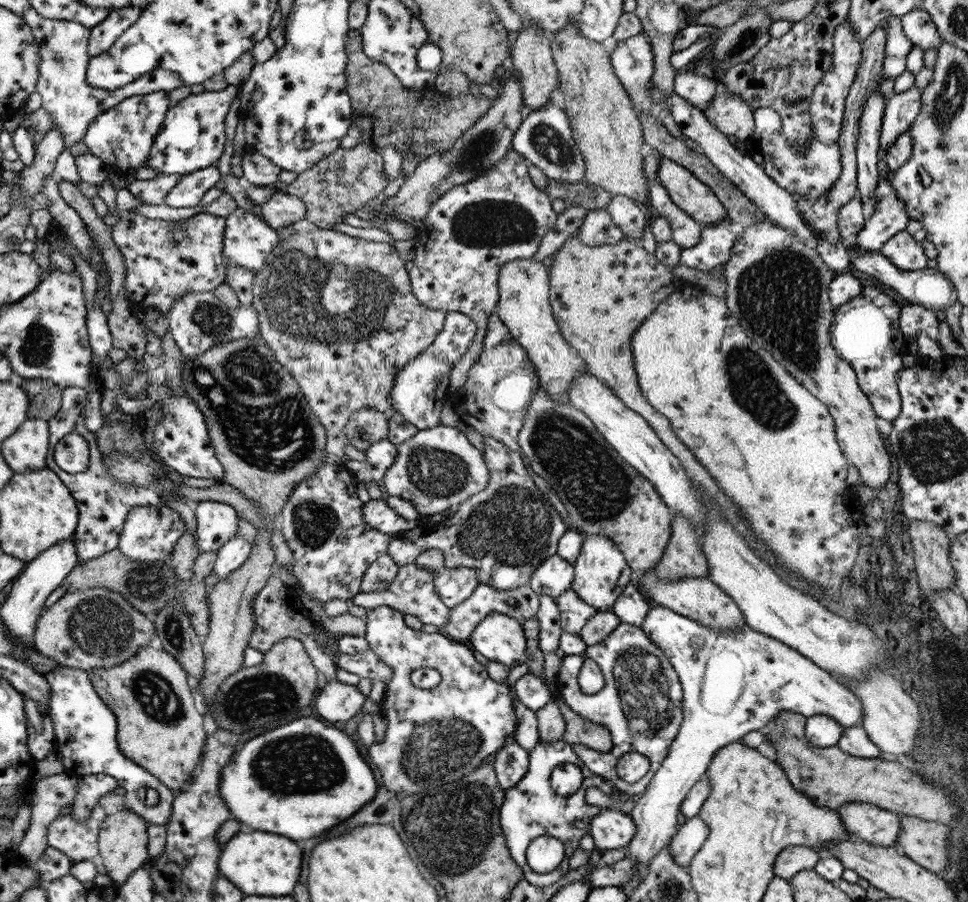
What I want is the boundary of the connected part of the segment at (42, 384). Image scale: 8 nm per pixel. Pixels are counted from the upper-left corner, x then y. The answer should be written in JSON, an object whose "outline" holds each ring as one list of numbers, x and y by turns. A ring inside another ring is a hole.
{"outline":[[25,378,18,381,29,396,29,420,49,422,61,407,62,388,52,380]]}

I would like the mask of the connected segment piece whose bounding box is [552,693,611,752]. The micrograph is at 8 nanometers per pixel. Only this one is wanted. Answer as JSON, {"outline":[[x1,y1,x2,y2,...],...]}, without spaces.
{"outline":[[553,693,553,695,552,700,557,703,565,720,566,730,563,740,566,743,569,745,580,743,600,752,608,752,611,749,610,731,602,725,583,719,565,704,565,700,562,700,558,693]]}

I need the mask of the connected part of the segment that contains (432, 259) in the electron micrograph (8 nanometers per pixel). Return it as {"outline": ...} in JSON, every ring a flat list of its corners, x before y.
{"outline":[[513,148,506,153,506,157,480,173,478,177,454,186,440,196,432,203,427,214,422,227,412,238,416,253,412,265,408,267,408,274,413,293,422,305,444,313,464,313,477,326,474,340,468,346,466,354,452,366,449,391,457,394,463,388,470,368,482,354,488,318,496,312,499,300,498,278,502,266,513,260,533,258,544,234,553,229,558,214,552,209,552,198,532,183,525,158]]}

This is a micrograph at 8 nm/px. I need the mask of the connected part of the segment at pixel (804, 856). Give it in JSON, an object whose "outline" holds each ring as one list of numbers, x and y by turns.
{"outline":[[805,846,786,847,776,856,774,876,789,881,801,870,813,869,819,858,819,853,814,849]]}

